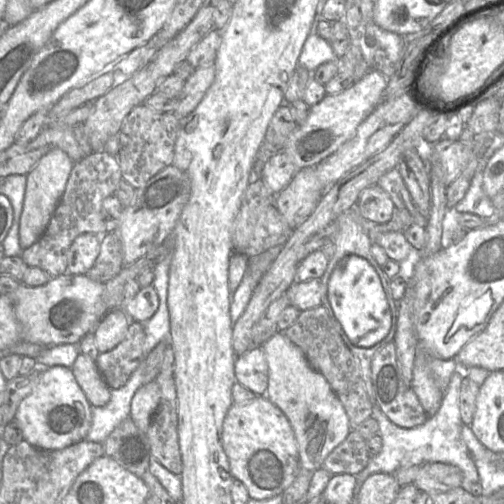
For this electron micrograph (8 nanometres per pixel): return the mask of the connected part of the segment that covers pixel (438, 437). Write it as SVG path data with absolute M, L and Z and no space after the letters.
M454 372L444 391L441 406L434 416L418 426L404 428L394 424L380 409L372 406L372 418L379 426L379 435L382 438L382 448L377 455L370 458L367 466L357 473L354 494L357 494L365 479L373 473L393 473L400 467L424 464L427 462L441 462L457 466L463 474L461 487L465 490L479 482L479 474L470 454L470 451L461 436L463 421L459 410L459 390L463 377Z

